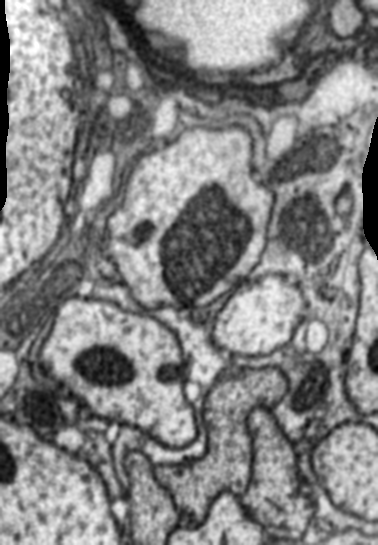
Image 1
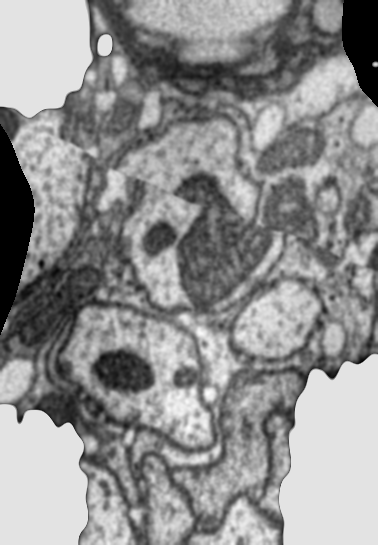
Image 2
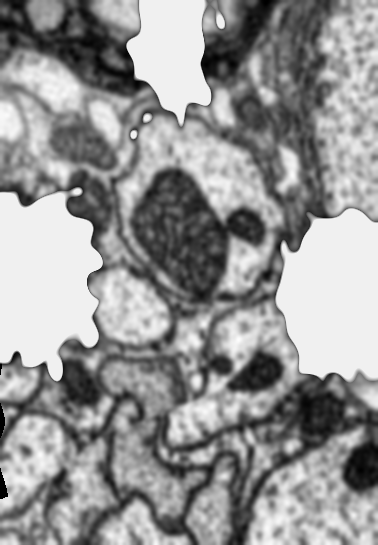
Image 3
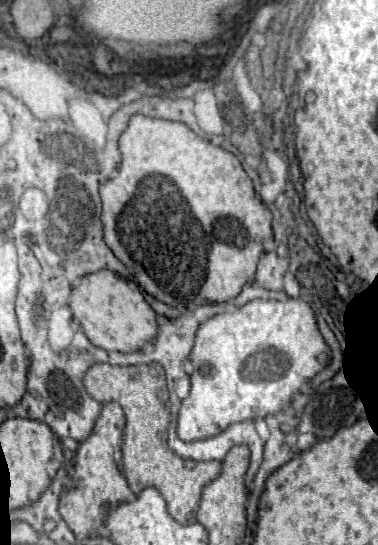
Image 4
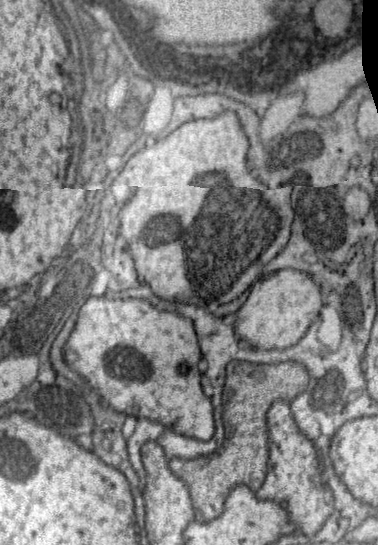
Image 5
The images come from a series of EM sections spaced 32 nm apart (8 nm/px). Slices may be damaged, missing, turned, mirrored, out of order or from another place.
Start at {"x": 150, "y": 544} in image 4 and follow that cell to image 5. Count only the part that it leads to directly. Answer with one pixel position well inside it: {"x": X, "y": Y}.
{"x": 249, "y": 524}

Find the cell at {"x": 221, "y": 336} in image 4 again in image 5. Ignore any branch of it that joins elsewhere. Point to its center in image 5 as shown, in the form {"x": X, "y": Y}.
{"x": 144, "y": 362}

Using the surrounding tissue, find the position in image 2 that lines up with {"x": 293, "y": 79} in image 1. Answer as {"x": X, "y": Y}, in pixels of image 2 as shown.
{"x": 277, "y": 74}

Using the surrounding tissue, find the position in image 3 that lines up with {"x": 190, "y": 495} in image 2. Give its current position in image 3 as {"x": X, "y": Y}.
{"x": 189, "y": 496}

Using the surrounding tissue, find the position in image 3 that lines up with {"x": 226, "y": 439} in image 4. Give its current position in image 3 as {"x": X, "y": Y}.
{"x": 212, "y": 445}

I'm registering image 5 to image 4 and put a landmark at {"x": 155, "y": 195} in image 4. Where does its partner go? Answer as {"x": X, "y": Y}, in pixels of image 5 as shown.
{"x": 235, "y": 194}

